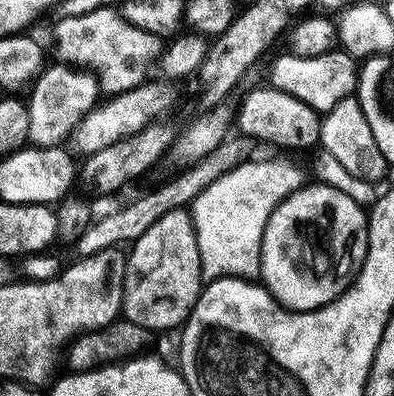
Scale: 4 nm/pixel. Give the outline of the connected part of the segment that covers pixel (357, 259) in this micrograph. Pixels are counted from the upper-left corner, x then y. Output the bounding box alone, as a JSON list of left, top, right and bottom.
[261,183,370,312]

